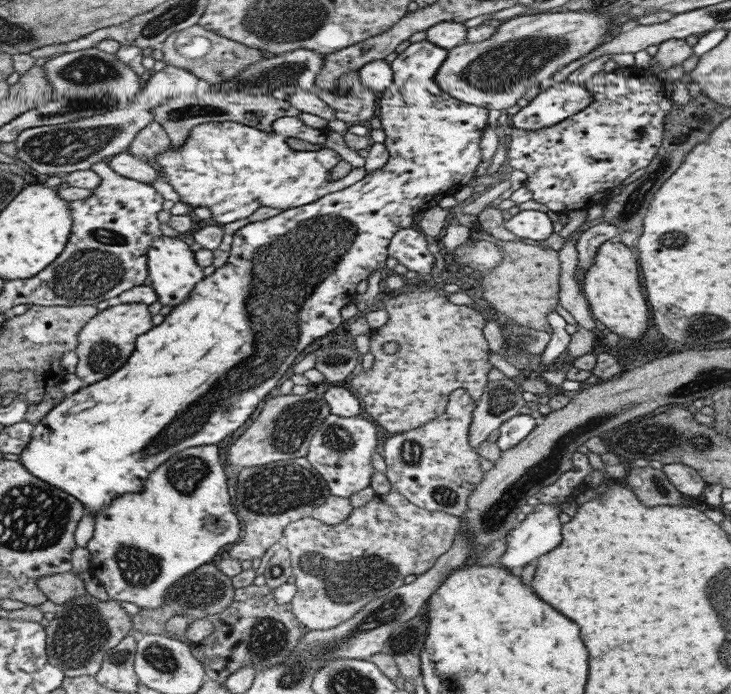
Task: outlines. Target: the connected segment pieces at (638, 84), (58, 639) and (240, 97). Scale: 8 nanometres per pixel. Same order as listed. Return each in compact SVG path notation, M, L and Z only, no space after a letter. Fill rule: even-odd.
M597 72L581 84L592 95L591 102L577 114L573 114L539 130L509 131L507 162L513 170L525 172L524 186L531 191L532 199L551 210L563 214L569 210L587 209L614 192L620 182L639 168L645 168L663 140L663 122L671 110L672 101L663 93L663 82L652 74L625 76L625 74L603 74Z
M83 593L57 604L53 618L44 627L48 664L57 667L65 677L94 675L105 652L117 646L130 628L129 613L111 599L101 601Z
M207 89L201 96L197 96L195 92L193 94L179 92L175 96L169 96L169 98L163 96L161 98L161 94L159 94L159 100L157 102L153 100L153 107L151 107L153 122L161 124L167 136L169 136L169 140L171 140L170 146L175 147L175 149L185 141L185 137L193 125L231 121L269 133L270 125L275 119L281 118L281 116L297 116L299 113L301 113L299 110L289 106L286 99L279 100L279 98L273 98L273 96L261 96L261 94L249 94L247 92L221 92L217 89Z

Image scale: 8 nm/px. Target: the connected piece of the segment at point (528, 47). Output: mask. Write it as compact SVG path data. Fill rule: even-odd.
M571 10L541 12L498 22L489 38L450 48L433 80L451 98L479 108L506 112L506 108L513 106L531 84L539 84L553 72L557 76L561 67L605 42L613 15Z

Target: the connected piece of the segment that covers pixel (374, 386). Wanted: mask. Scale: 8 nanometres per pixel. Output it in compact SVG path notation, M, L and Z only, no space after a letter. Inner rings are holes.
M437 282L425 289L404 287L397 295L389 297L382 308L387 312L387 320L385 324L374 328L369 338L369 353L373 355L372 365L348 382L353 392L356 390L354 394L361 400L363 410L387 432L402 433L441 415L452 390L467 391L471 401L477 401L484 391L487 372L491 370L487 359L490 351L481 331L486 319L472 306L453 304L447 301L446 297ZM389 342L399 345L395 354L387 355L381 351L383 343Z

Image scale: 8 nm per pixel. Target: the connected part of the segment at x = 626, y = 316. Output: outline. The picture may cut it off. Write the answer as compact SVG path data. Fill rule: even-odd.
M603 242L585 274L580 290L588 310L603 331L611 331L627 340L637 340L649 330L649 308L639 288L639 269L635 251L621 242Z

